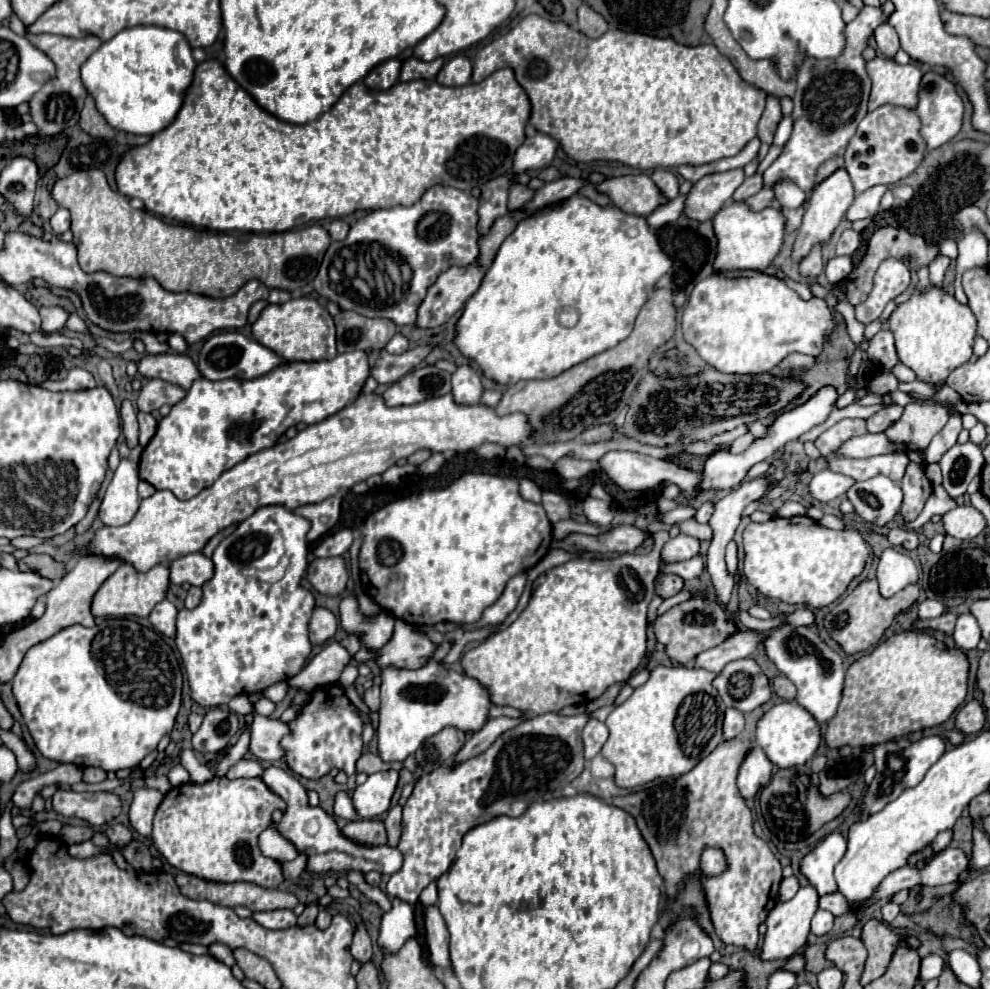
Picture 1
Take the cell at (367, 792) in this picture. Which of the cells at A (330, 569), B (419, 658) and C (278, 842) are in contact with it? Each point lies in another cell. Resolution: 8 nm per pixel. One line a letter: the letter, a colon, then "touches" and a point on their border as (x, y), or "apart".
A: apart
B: apart
C: apart

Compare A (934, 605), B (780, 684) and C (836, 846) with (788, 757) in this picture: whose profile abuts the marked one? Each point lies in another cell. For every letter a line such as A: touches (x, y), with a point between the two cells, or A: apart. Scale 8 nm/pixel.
A: apart
B: touches (786, 700)
C: apart

